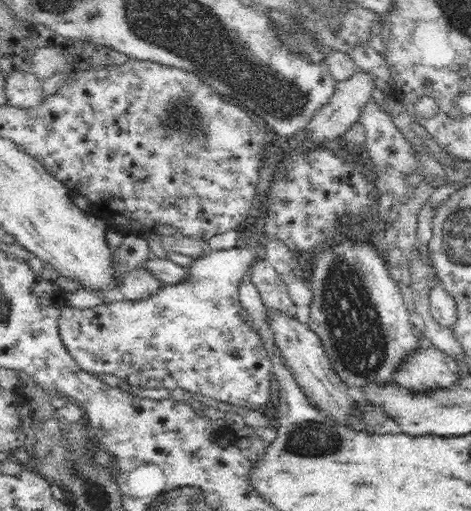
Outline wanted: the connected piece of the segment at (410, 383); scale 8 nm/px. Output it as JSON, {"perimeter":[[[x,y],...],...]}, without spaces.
{"perimeter":[[[424,341],[420,347],[405,351],[395,371],[391,371],[391,381],[421,392],[429,387],[445,387],[455,377],[453,357]]]}

